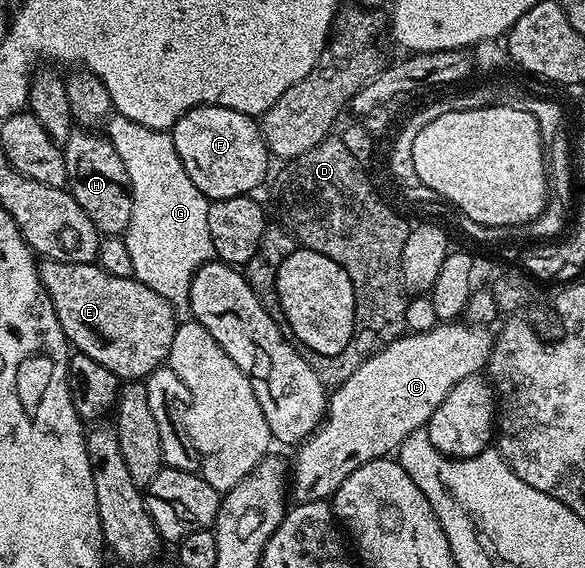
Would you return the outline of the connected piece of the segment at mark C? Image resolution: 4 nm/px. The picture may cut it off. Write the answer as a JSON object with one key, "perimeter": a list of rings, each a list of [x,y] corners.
{"perimeter":[[[442,321],[435,326],[415,330],[413,333],[403,333],[399,339],[392,341],[387,347],[380,348],[378,352],[368,357],[346,381],[335,386],[326,404],[326,416],[322,418],[322,423],[303,443],[297,444],[295,451],[298,452],[294,455],[294,463],[292,459],[293,502],[307,503],[317,499],[329,500],[340,489],[340,485],[348,477],[348,473],[360,469],[360,465],[364,465],[373,459],[387,458],[391,453],[397,452],[399,445],[404,441],[404,437],[408,437],[408,433],[423,430],[426,424],[430,422],[432,413],[436,413],[436,405],[440,405],[440,401],[444,401],[444,397],[448,397],[448,393],[452,393],[452,389],[456,385],[460,385],[460,381],[464,381],[464,377],[479,374],[485,368],[486,363],[490,360],[490,348],[492,346],[491,332],[486,331],[489,330],[485,326],[471,325],[465,321]]]}

